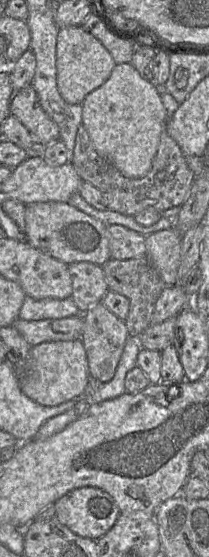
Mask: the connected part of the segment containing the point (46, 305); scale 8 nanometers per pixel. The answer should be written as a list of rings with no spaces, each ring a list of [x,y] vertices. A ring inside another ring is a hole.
[[[26,296],[18,318],[26,321],[41,321],[63,319],[77,315],[80,315],[80,310],[71,297],[66,299],[47,298],[36,300],[30,296]]]

